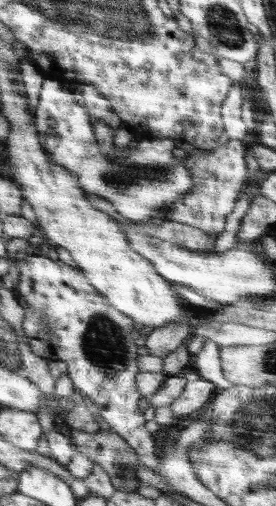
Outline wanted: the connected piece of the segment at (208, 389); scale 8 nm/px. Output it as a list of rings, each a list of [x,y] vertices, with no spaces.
[[[204,378],[188,381],[177,400],[170,404],[171,412],[174,414],[175,422],[183,416],[187,416],[199,408],[203,408],[216,393],[217,386]]]

